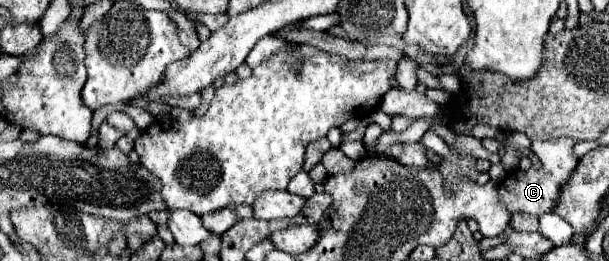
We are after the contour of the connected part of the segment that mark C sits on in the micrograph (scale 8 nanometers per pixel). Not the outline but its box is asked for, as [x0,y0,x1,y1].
[498,138,580,216]

